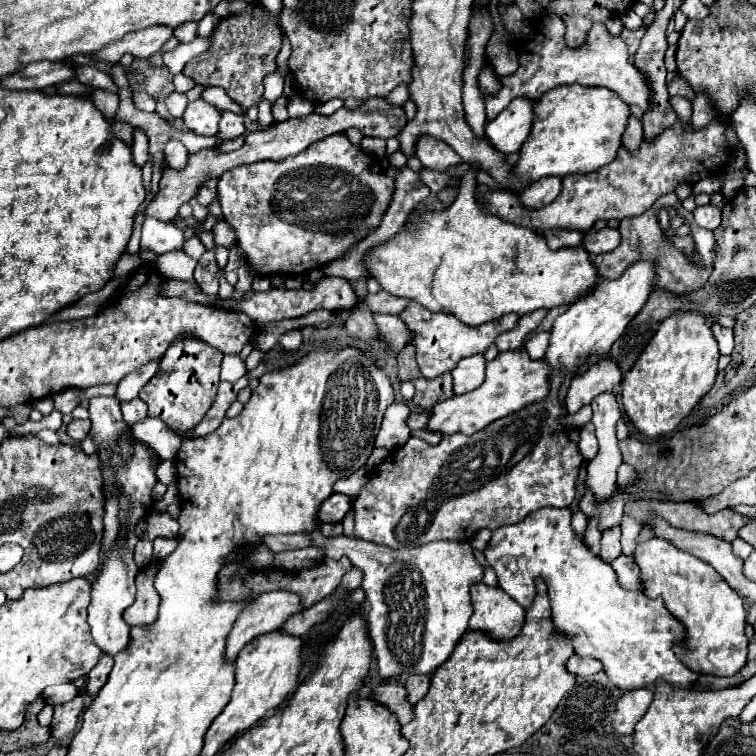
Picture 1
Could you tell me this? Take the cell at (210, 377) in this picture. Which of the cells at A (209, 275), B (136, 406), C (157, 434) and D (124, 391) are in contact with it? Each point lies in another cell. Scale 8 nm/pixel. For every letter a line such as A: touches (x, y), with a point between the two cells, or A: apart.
A: apart
B: touches (145, 404)
C: touches (164, 423)
D: touches (149, 379)

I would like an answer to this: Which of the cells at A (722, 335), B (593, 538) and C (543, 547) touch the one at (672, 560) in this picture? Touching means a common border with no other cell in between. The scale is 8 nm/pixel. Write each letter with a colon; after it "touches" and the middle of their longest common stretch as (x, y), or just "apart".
A: apart
B: apart
C: touches (670, 613)

